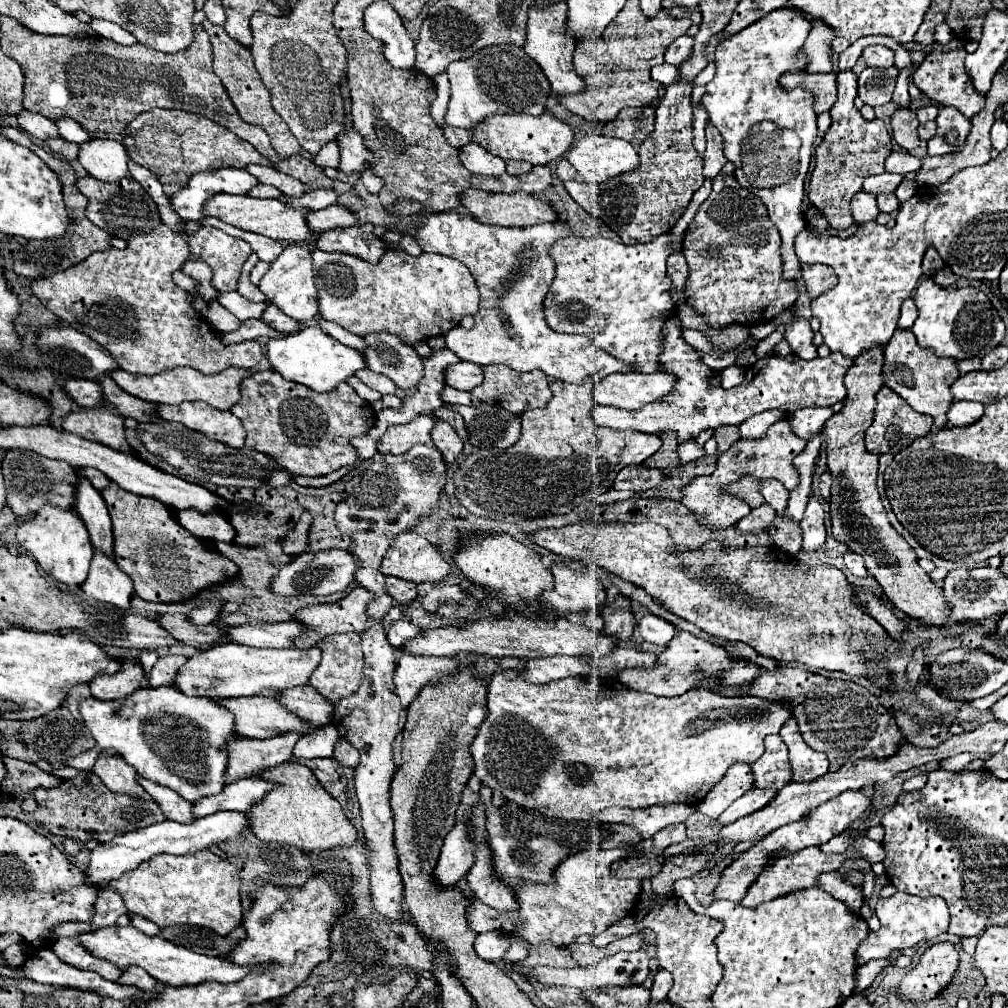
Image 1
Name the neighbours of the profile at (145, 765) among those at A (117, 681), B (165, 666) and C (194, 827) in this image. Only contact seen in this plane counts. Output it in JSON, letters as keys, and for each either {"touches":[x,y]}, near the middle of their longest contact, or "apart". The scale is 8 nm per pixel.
{"A":{"touches":[116,700]},"B":{"touches":[159,686]},"C":"apart"}

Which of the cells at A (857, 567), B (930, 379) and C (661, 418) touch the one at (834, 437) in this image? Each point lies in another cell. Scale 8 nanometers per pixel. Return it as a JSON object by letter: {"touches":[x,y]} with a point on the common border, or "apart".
{"A":{"touches":[859,555]},"B":{"touches":[882,365]},"C":{"touches":[844,379]}}

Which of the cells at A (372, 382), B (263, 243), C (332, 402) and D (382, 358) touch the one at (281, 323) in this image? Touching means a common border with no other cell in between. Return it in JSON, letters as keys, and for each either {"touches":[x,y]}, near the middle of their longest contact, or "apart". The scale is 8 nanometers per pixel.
{"A":"apart","B":"apart","C":"apart","D":"apart"}

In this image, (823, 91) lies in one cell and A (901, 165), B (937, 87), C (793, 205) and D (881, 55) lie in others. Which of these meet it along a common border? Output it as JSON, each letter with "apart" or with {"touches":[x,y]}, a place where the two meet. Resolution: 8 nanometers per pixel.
{"A":"apart","B":"apart","C":{"touches":[799,87]},"D":"apart"}

